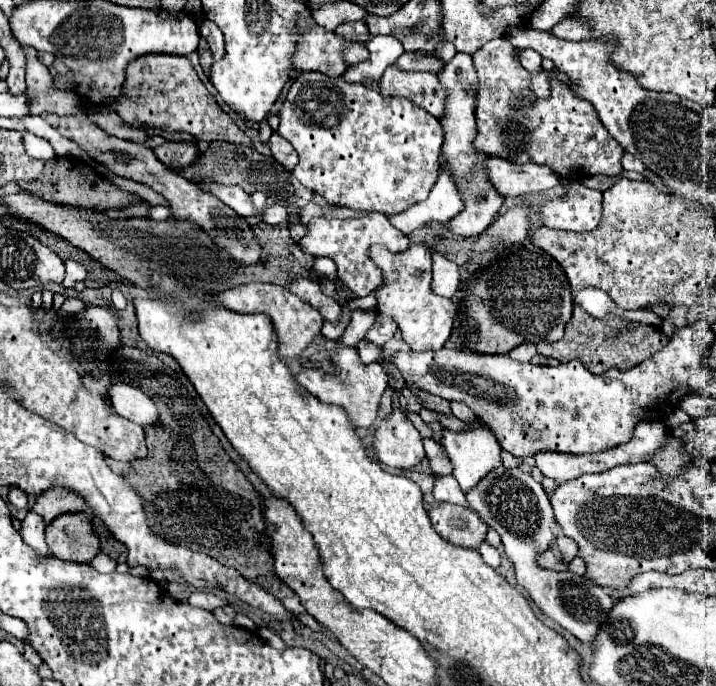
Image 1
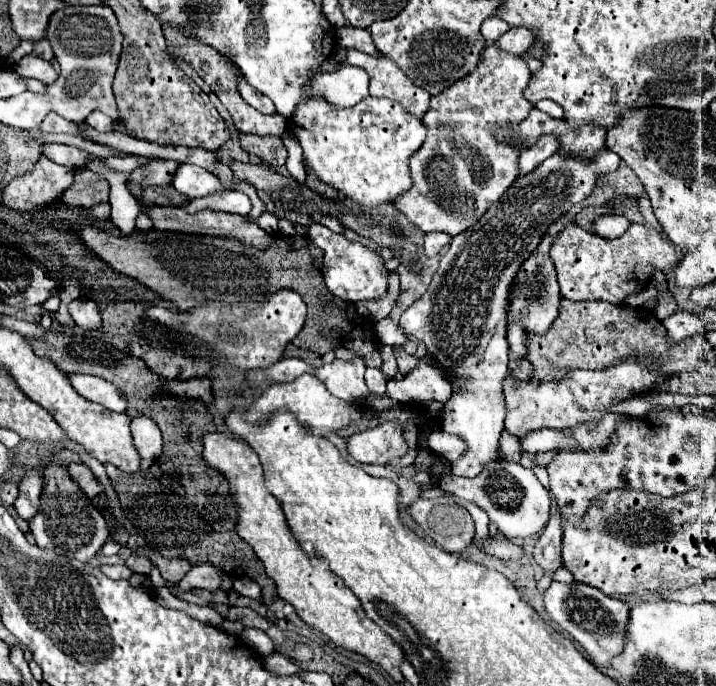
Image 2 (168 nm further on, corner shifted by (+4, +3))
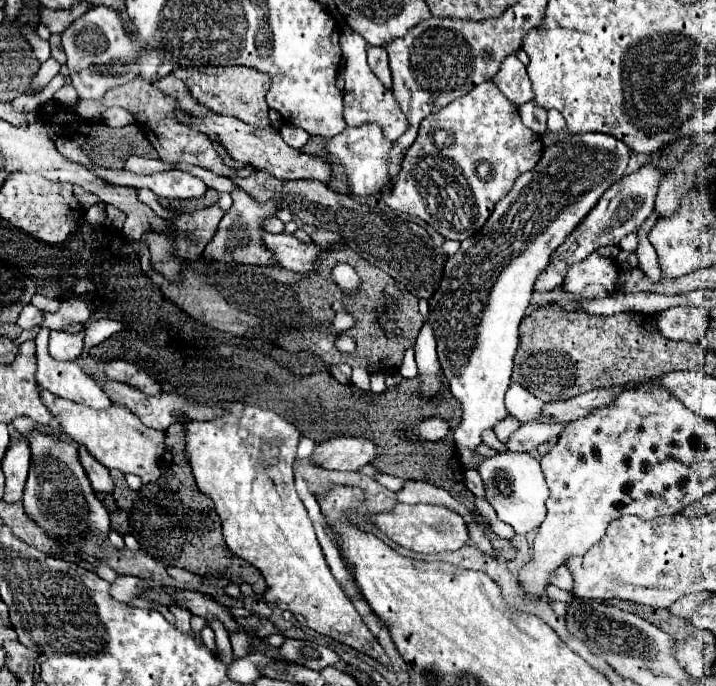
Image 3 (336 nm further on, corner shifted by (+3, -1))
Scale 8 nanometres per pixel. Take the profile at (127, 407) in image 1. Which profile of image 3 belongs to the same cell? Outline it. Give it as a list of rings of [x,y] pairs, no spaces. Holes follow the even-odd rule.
[[[41,330],[35,338],[37,342],[37,384],[51,394],[79,402],[91,408],[109,408],[111,400],[95,380],[91,380],[75,362],[59,362],[47,352],[49,330]]]

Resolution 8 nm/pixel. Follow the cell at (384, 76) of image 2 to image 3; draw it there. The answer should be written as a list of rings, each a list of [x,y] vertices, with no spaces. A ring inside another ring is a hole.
[[[343,28],[341,32],[341,50],[343,50],[343,102],[345,102],[345,122],[347,126],[363,126],[369,122],[375,122],[381,126],[383,136],[391,142],[395,142],[405,130],[407,130],[407,118],[403,118],[403,112],[399,110],[395,96],[391,90],[387,90],[381,80],[371,72],[367,64],[367,42],[355,34],[351,28]]]

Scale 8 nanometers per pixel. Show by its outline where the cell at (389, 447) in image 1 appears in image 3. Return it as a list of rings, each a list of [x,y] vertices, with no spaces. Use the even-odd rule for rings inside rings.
[[[339,436],[315,446],[313,462],[327,470],[359,470],[375,458],[373,442],[367,438]]]

